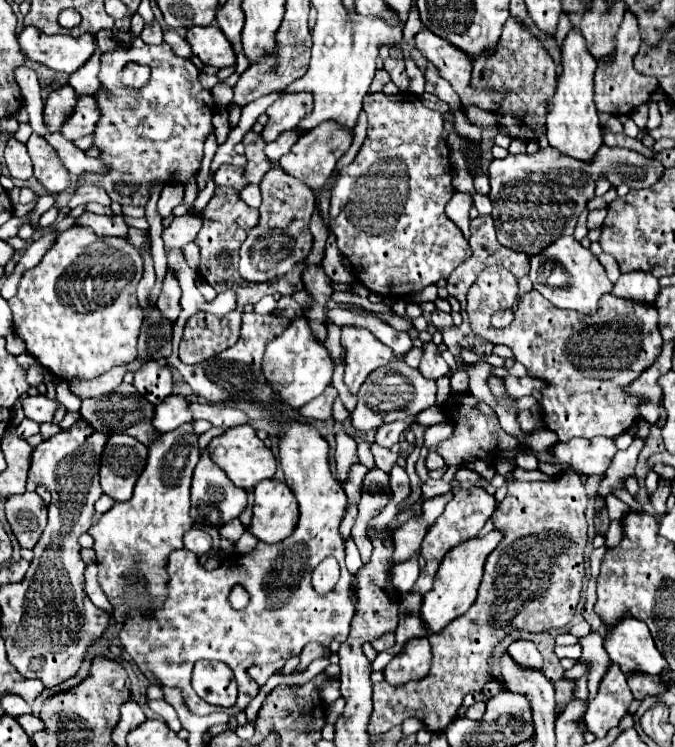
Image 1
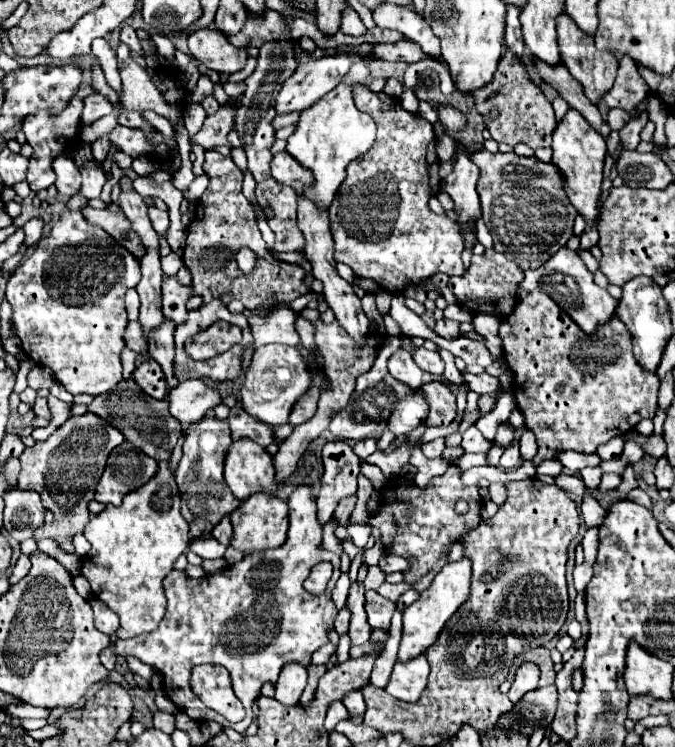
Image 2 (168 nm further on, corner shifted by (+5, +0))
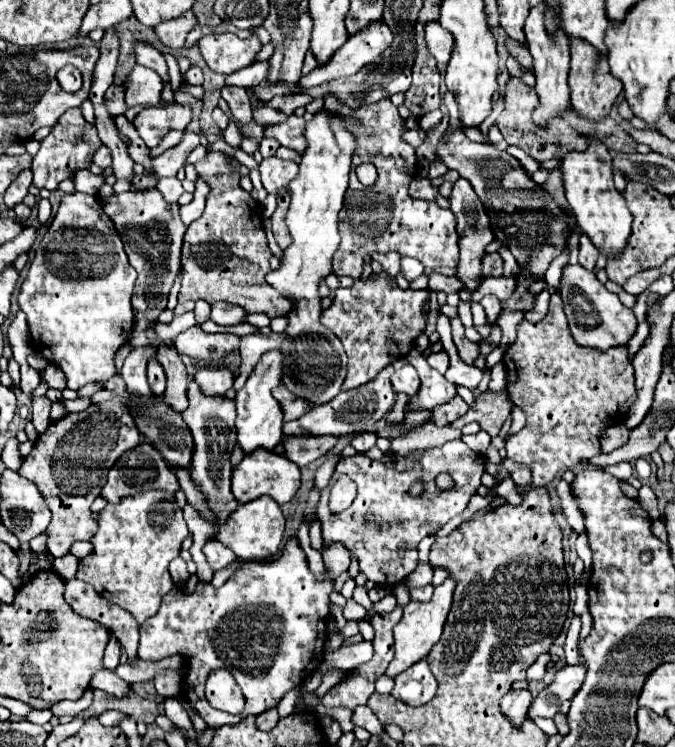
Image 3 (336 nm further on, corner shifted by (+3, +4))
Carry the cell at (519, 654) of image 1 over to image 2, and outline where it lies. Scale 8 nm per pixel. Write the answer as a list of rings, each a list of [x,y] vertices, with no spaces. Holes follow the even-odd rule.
[[[521,663],[515,669],[513,685],[509,689],[509,699],[517,703],[527,691],[539,687],[539,667],[535,663]]]

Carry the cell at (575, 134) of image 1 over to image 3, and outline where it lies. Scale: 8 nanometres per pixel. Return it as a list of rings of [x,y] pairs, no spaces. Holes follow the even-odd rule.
[[[593,139],[593,149],[587,149],[587,153],[567,153],[561,161],[561,171],[565,173],[567,201],[581,231],[591,239],[591,243],[605,259],[619,255],[627,247],[633,217],[625,205],[623,195],[613,185],[613,157],[607,147]]]

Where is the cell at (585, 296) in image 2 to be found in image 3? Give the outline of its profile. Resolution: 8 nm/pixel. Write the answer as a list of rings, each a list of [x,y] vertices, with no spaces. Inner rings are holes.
[[[567,265],[563,269],[559,291],[561,291],[571,335],[581,347],[605,351],[617,345],[627,345],[629,339],[635,335],[637,319],[633,311],[627,309],[615,293],[607,291],[605,285],[599,283],[595,273],[583,269],[581,265]]]

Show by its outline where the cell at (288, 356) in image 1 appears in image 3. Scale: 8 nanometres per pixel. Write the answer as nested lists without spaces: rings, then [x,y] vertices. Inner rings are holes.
[[[269,351],[261,357],[257,367],[251,371],[247,383],[243,389],[237,391],[235,403],[237,403],[237,443],[243,449],[245,455],[251,455],[257,449],[267,449],[273,451],[281,443],[281,427],[283,427],[283,417],[281,417],[281,407],[271,395],[271,389],[281,385],[281,353],[279,351]]]

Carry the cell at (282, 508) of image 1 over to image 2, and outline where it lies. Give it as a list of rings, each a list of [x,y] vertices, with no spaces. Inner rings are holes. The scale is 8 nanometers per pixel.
[[[253,493],[245,503],[241,503],[239,509],[231,515],[233,523],[233,539],[231,545],[243,553],[255,551],[255,549],[271,549],[279,547],[285,541],[287,527],[289,527],[289,507],[287,501],[267,495],[267,493]]]

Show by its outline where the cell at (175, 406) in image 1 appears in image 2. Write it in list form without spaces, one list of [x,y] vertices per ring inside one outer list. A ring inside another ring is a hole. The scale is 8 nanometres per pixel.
[[[203,379],[181,381],[167,395],[169,415],[175,417],[183,427],[199,421],[209,407],[221,403],[221,395],[209,387]]]

